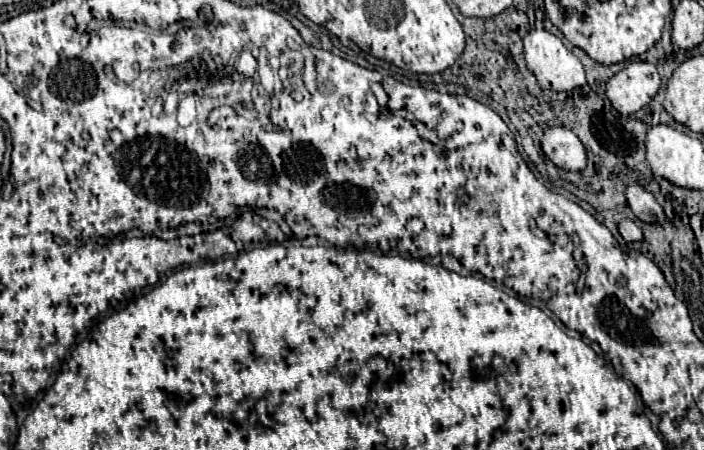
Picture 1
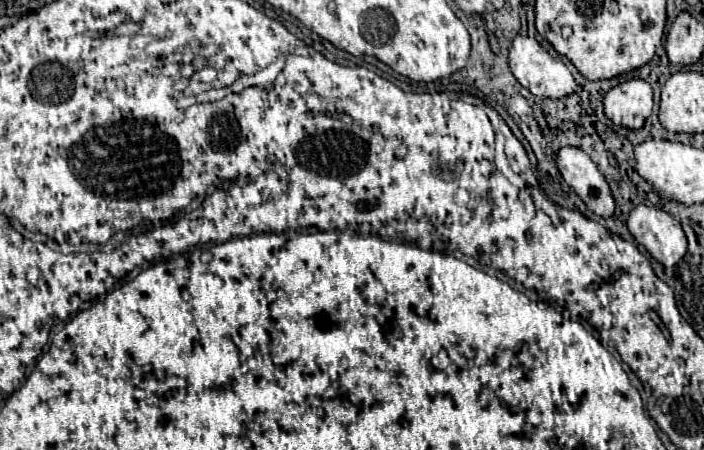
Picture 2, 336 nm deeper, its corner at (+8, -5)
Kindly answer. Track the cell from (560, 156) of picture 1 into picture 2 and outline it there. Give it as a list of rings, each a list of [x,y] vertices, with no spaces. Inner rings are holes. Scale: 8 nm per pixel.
[[[564,146],[558,152],[556,164],[566,184],[574,188],[574,192],[594,214],[602,218],[610,218],[614,214],[614,198],[610,188],[586,152],[574,146]]]

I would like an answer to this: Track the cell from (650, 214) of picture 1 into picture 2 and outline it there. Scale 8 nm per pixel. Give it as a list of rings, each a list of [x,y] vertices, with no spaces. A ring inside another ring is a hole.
[[[636,206],[628,216],[628,230],[666,268],[678,264],[686,254],[688,244],[680,222],[660,208]]]

